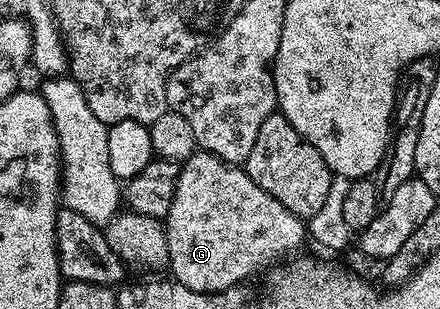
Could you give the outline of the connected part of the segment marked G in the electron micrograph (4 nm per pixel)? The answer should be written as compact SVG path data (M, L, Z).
M200 150L194 151L193 156L180 165L175 198L171 198L171 210L163 223L169 251L168 271L173 271L170 272L172 279L178 284L196 292L225 292L244 285L248 276L264 273L274 262L292 257L298 251L296 248L307 240L306 221L291 214L287 206L275 202L267 190L255 186L244 167L226 164L217 156Z

